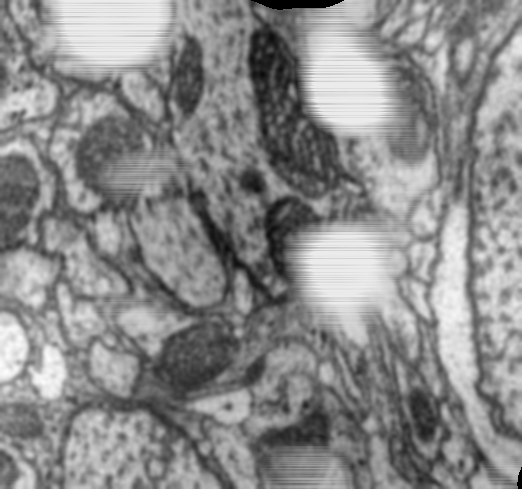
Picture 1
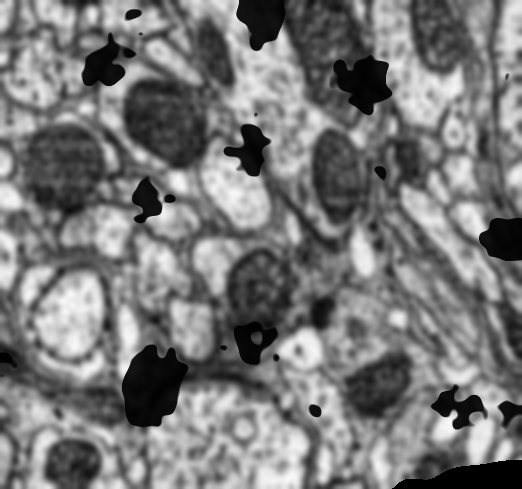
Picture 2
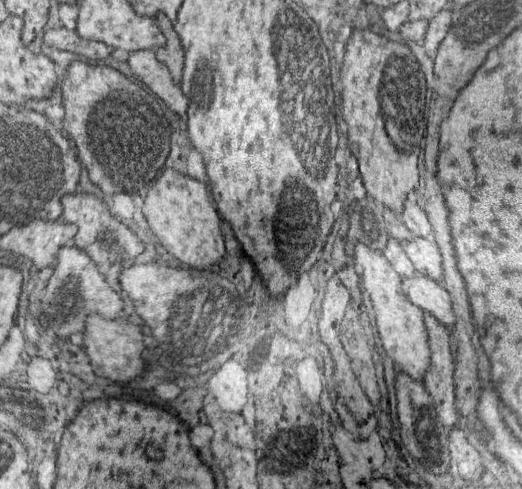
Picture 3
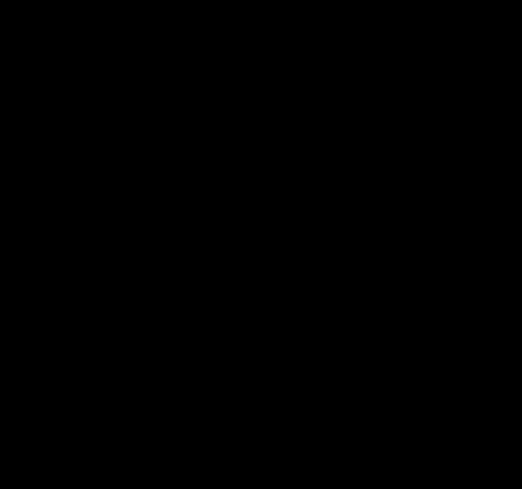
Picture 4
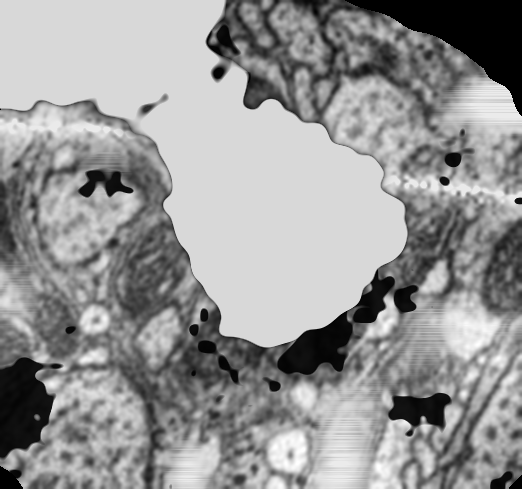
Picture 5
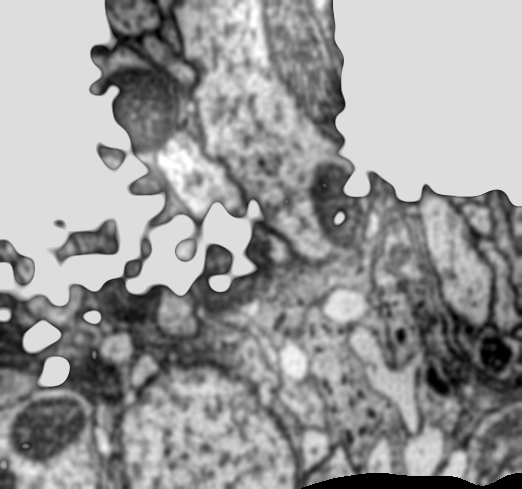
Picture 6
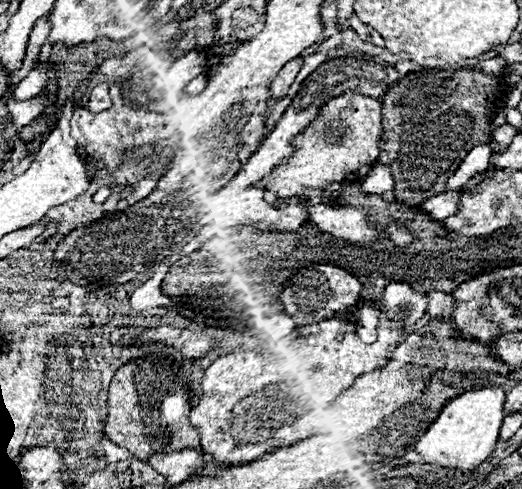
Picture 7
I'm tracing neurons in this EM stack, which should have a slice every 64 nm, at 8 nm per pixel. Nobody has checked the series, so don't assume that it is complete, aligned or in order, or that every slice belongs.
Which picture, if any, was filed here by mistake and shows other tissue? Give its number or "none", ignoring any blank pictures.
7

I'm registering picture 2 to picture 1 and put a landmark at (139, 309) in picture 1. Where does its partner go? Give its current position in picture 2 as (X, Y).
(204, 238)

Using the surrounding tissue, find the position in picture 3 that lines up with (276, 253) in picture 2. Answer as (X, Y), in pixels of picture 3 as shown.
(224, 285)

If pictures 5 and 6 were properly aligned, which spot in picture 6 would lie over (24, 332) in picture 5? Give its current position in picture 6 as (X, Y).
(65, 398)

